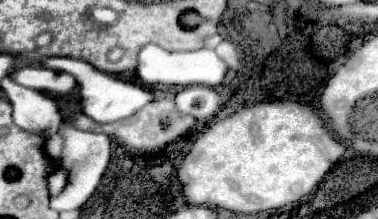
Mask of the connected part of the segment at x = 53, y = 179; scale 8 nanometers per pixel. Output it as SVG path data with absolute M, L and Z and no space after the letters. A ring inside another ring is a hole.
M62 166L54 168L54 170L46 176L46 182L48 182L48 192L50 192L50 196L58 196L58 194L64 190L64 186L66 186L66 170L64 170Z

